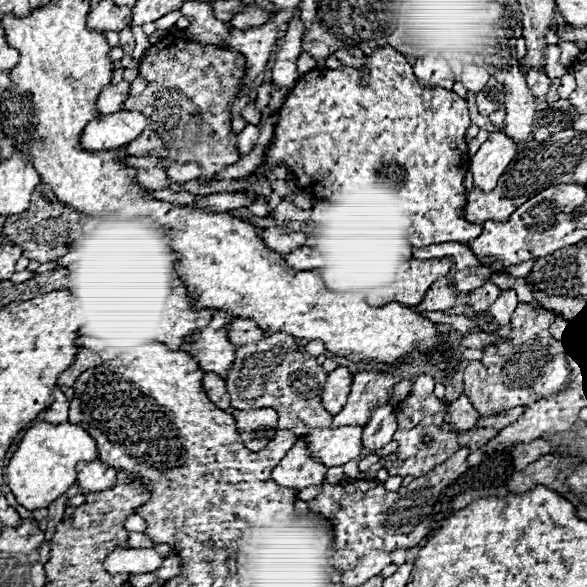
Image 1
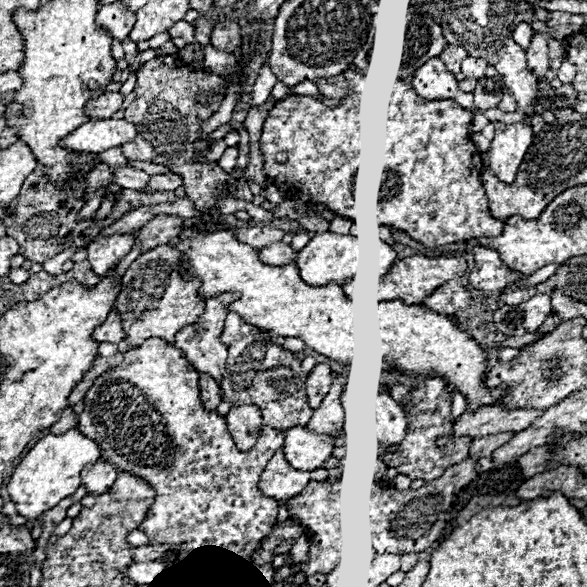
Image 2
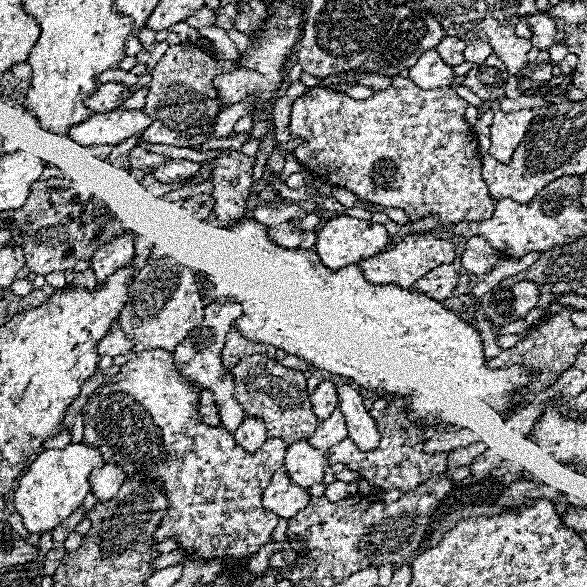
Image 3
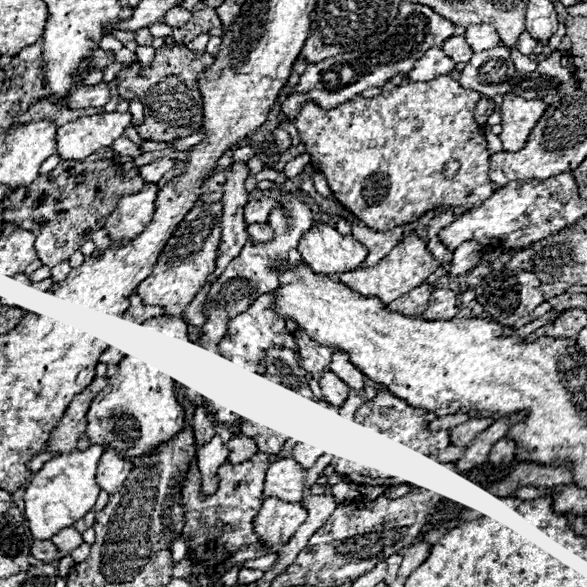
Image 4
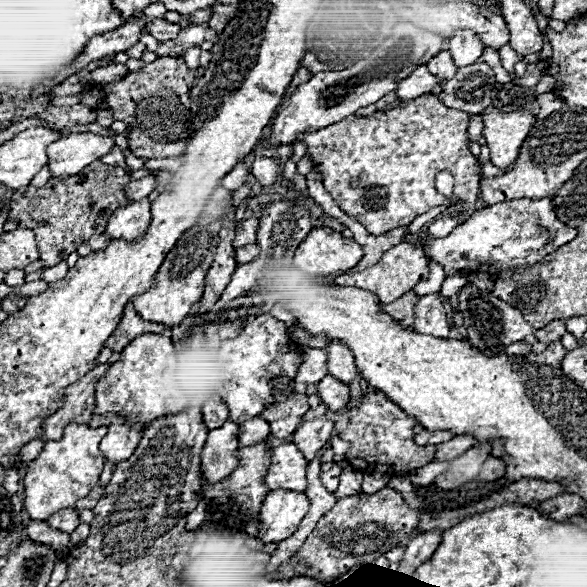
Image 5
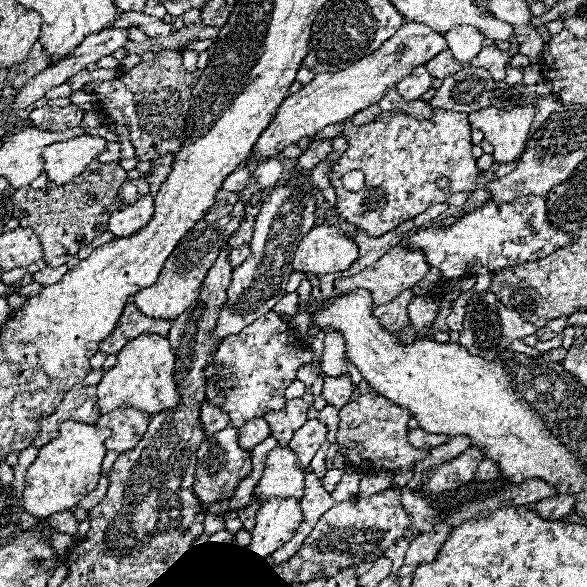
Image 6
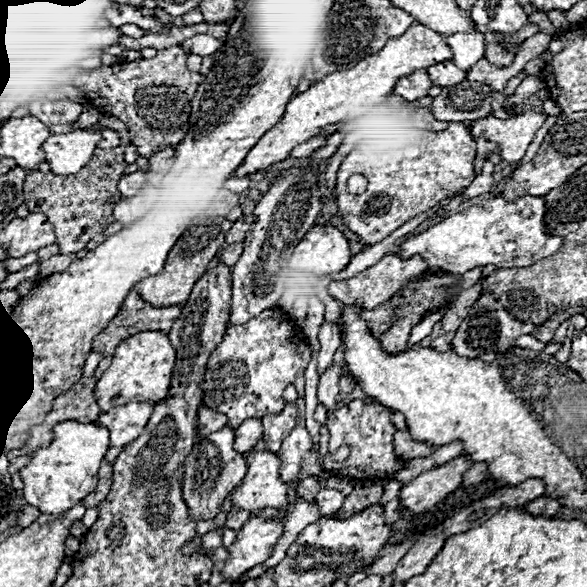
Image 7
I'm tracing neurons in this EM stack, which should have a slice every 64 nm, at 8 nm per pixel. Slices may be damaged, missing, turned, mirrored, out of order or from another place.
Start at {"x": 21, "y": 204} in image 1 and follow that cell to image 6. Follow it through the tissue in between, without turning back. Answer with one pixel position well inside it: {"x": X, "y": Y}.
{"x": 20, "y": 161}

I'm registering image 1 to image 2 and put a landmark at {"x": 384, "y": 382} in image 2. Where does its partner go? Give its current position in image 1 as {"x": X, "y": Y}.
{"x": 374, "y": 384}

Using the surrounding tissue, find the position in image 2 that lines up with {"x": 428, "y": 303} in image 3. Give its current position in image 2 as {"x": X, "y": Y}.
{"x": 433, "y": 319}

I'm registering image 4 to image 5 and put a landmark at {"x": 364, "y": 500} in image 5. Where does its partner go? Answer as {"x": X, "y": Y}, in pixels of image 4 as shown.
{"x": 362, "y": 510}

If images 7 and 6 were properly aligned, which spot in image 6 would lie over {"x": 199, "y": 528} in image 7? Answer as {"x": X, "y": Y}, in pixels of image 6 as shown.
{"x": 208, "y": 527}

